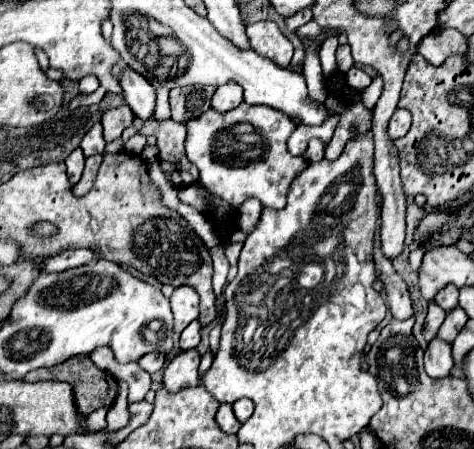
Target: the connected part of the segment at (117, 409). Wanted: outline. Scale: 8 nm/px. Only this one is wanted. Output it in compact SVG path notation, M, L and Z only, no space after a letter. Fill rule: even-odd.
M126 384L118 390L118 396L112 404L112 408L108 410L106 414L106 422L108 426L102 430L102 432L118 432L122 430L124 426L128 426L128 420L130 420L130 412L128 412L128 402L126 402L126 394L128 394L128 388Z

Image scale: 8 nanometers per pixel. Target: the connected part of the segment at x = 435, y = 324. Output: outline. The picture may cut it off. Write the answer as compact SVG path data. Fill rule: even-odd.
M432 300L428 304L428 314L426 314L426 324L424 324L424 338L426 338L426 342L430 342L436 336L440 324L444 322L444 316L446 316L446 312Z

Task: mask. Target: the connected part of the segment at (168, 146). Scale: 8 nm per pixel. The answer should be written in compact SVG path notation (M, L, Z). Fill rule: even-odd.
M150 118L139 133L146 137L153 135L158 138L158 148L160 148L158 158L172 184L182 188L198 180L198 172L194 164L184 154L184 136L186 136L184 124L174 120L158 122Z

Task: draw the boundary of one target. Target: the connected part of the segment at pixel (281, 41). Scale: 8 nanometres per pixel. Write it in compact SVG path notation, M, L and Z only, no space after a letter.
M256 22L246 26L246 34L250 38L252 48L264 56L270 58L274 62L278 62L280 66L288 66L292 60L292 42L280 32L280 28L276 26L276 22Z

